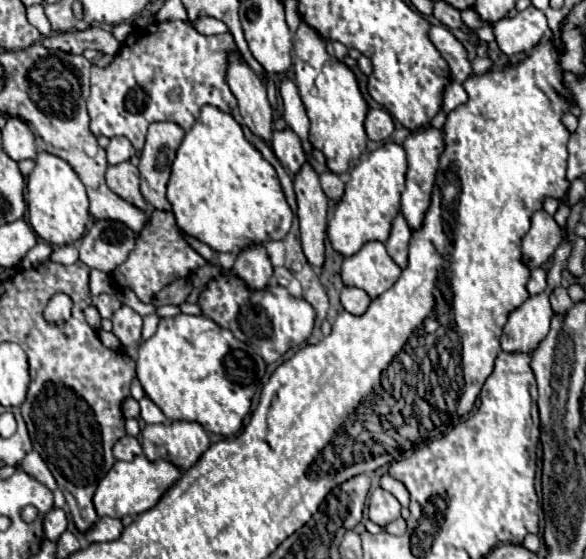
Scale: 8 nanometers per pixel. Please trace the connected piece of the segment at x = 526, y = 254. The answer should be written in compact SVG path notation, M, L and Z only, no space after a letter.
M545 210L535 212L531 218L531 230L523 236L521 242L525 266L527 268L543 266L553 256L561 240L563 240L563 232L555 222L555 218Z

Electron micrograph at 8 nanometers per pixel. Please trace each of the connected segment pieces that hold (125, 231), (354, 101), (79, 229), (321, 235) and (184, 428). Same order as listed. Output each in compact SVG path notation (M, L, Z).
M97 220L77 246L79 260L89 268L111 274L113 268L117 268L133 250L133 244L135 234L125 224L113 220Z
M299 22L293 40L295 56L295 84L299 88L305 112L309 116L309 142L313 148L321 150L327 158L327 166L335 174L343 174L349 170L349 162L357 160L365 152L367 132L365 132L365 116L367 116L367 100L361 94L355 72L345 66L341 60L331 56L325 48L325 40L305 24Z
M37 152L35 168L27 176L27 210L29 224L45 242L55 246L75 244L81 240L89 220L89 198L79 176L65 160L49 152Z
M305 164L299 174L293 176L293 182L297 194L297 219L303 252L311 266L323 268L329 200L321 190L317 172L309 164Z
M197 422L147 424L141 430L141 446L151 462L163 458L181 468L191 468L209 448L209 436Z

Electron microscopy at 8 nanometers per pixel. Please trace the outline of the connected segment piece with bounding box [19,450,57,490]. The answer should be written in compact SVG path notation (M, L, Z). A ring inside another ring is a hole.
M31 450L31 452L25 456L25 460L21 460L19 468L21 468L23 472L27 472L29 476L33 476L37 482L45 484L49 490L55 490L55 488L57 488L53 474L49 472L47 464L41 460L41 456L39 456L37 452L33 452L33 450Z

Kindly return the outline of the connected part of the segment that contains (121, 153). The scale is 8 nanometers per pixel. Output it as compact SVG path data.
M123 136L111 138L111 142L107 146L107 162L109 164L127 162L133 154L135 154L135 148L131 146L131 142L127 138L123 138Z

